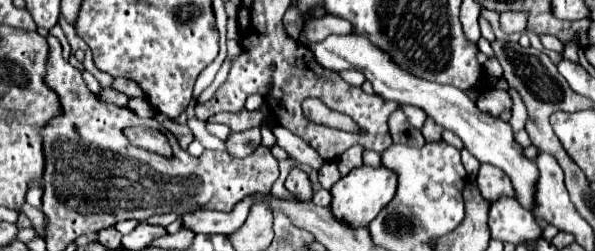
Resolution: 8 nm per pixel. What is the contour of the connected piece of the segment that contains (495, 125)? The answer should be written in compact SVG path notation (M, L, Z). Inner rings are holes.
M329 35L325 41L311 45L311 51L315 55L315 59L331 71L343 71L343 69L355 69L361 71L367 81L371 81L373 89L377 95L397 101L399 105L417 105L421 107L429 117L433 117L443 129L453 131L455 135L459 135L465 143L465 147L481 161L481 163L489 163L495 167L501 167L515 189L515 199L521 207L525 207L527 211L535 209L535 193L537 193L537 177L539 177L539 169L535 165L533 159L527 159L523 155L523 147L515 141L513 131L509 127L509 123L491 117L489 113L481 113L475 105L475 101L471 101L461 89L451 87L451 85L439 85L439 83L431 83L419 77L413 77L411 73L405 73L401 67L397 67L391 57L381 51L379 47L371 45L365 37L357 37L357 35Z

